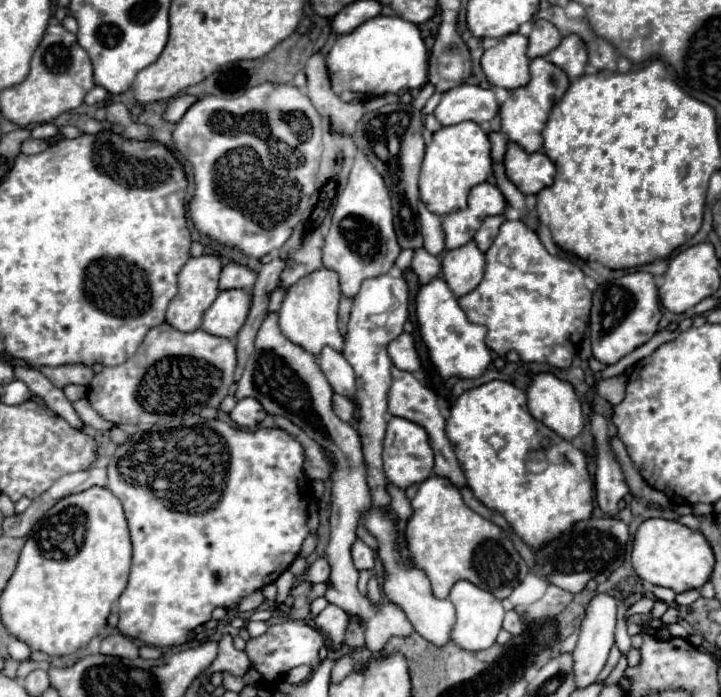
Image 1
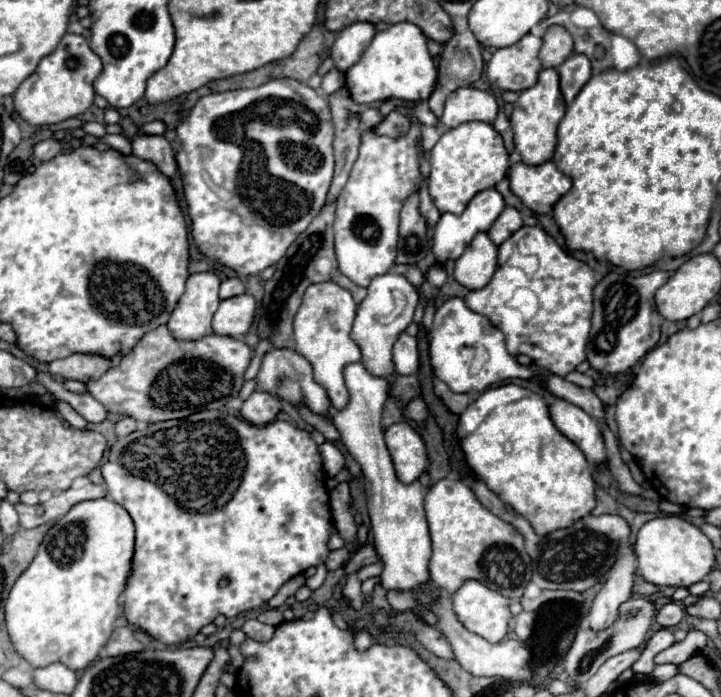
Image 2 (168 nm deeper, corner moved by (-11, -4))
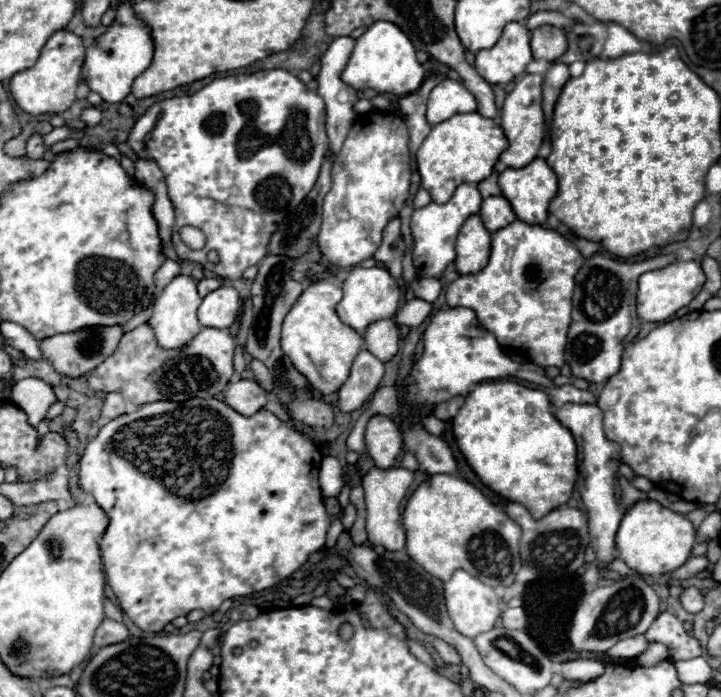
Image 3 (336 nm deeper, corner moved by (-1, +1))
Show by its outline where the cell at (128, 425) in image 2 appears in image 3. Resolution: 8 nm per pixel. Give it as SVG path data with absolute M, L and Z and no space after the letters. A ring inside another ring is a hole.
M108 394L104 400L104 406L102 406L102 422L110 422L122 414L126 414L124 398L118 394Z

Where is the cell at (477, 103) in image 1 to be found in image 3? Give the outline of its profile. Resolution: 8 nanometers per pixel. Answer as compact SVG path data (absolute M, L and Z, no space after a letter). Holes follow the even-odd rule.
M446 78L442 84L444 86L438 84L430 92L430 100L428 100L426 118L430 120L432 126L448 120L454 114L460 114L460 112L476 112L478 110L476 98L472 96L472 92L468 88L464 88L462 82Z

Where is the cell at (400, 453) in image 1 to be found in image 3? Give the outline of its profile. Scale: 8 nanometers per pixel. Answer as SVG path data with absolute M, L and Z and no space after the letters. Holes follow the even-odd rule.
M372 416L366 428L368 456L378 468L392 468L402 452L402 434L392 418Z

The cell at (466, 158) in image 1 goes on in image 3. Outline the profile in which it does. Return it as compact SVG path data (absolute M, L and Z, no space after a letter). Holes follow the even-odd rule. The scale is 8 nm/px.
M478 112L454 114L446 122L432 126L430 136L422 142L422 146L416 152L422 188L432 196L434 202L446 204L462 182L478 184L486 180L492 174L498 156L506 148L506 136L494 120L484 118Z

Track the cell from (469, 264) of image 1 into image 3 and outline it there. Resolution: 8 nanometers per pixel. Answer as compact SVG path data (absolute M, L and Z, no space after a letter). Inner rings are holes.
M470 216L460 228L456 242L456 270L458 274L476 274L488 264L490 232L482 228L480 216Z

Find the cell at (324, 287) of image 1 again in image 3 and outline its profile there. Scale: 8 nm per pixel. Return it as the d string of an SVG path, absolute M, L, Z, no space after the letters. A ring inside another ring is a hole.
M312 282L294 302L282 326L282 350L286 352L286 356L290 356L296 370L306 376L308 384L324 396L338 392L338 388L344 384L350 372L350 364L354 356L362 350L364 342L352 328L346 328L338 320L336 306L340 300L342 288L334 282Z

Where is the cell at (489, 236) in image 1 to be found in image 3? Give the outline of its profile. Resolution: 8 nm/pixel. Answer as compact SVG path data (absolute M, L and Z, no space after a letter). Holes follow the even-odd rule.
M490 196L490 198L484 198L484 202L482 202L480 218L488 232L496 232L496 230L504 228L506 224L514 222L516 214L504 196Z

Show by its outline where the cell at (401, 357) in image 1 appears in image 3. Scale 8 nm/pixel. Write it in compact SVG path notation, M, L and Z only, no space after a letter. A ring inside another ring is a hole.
M378 320L378 324L370 324L364 340L366 340L368 350L378 360L390 362L396 356L398 344L400 344L398 326L394 324L394 320Z

